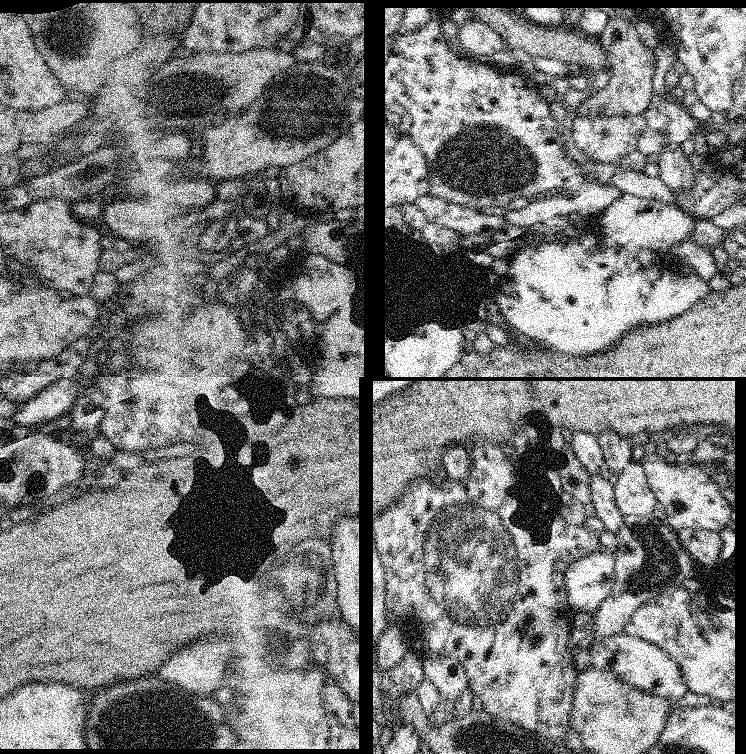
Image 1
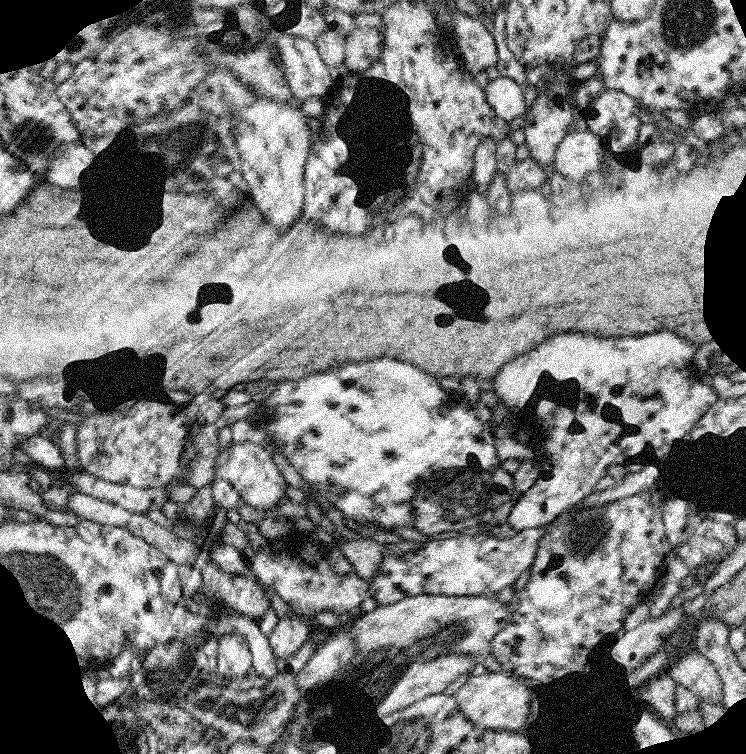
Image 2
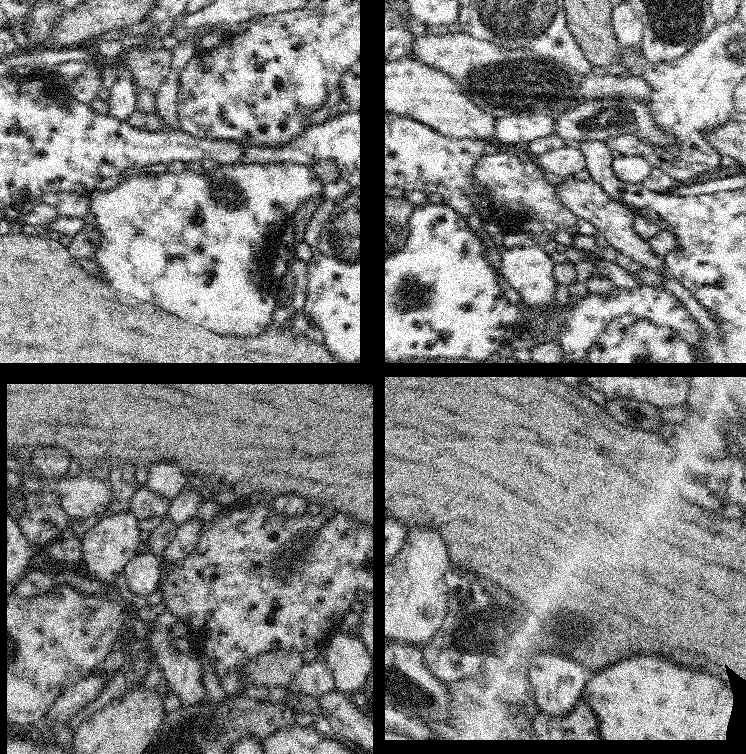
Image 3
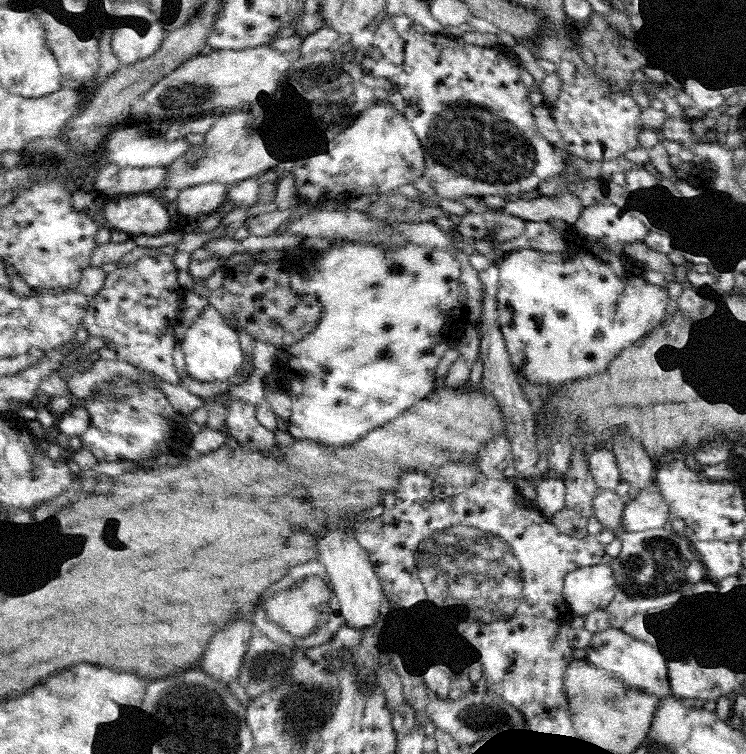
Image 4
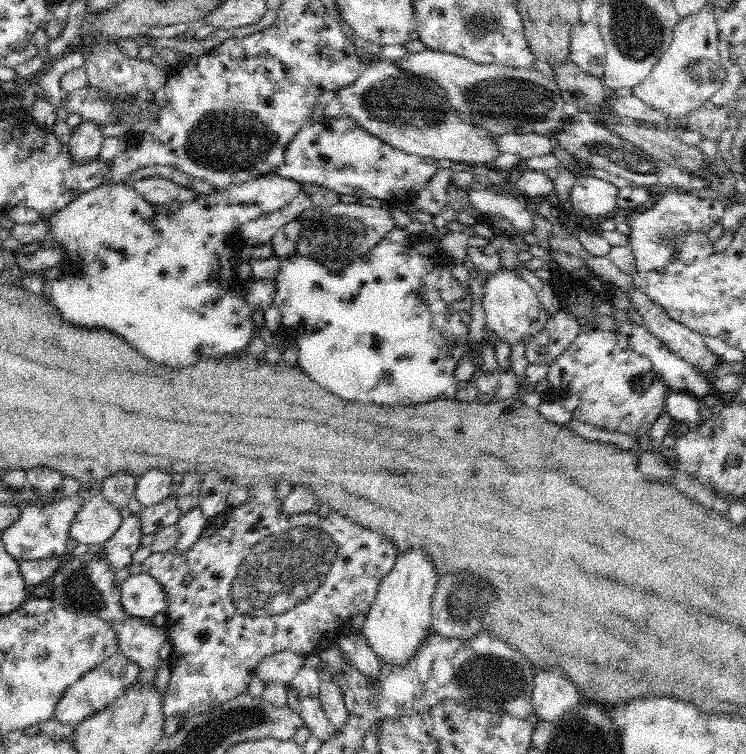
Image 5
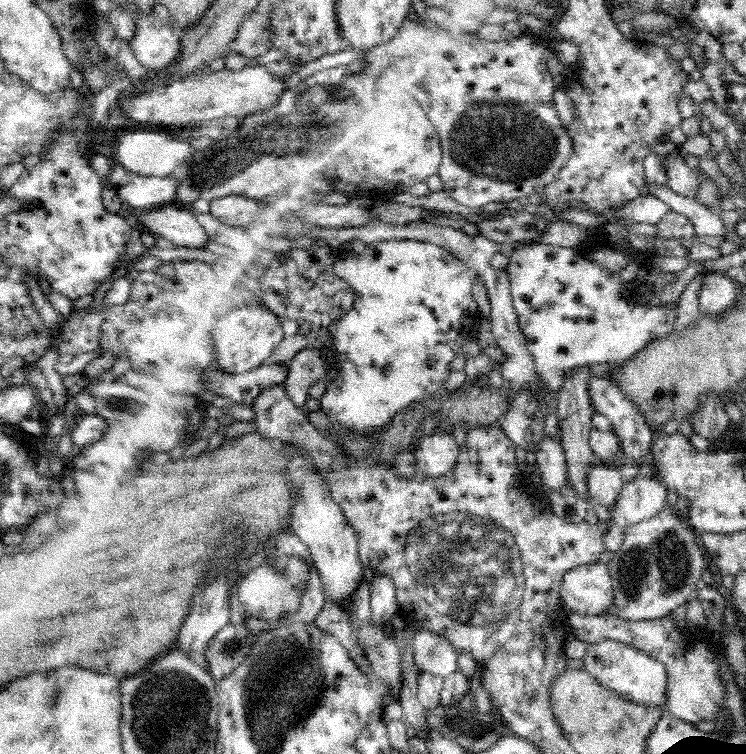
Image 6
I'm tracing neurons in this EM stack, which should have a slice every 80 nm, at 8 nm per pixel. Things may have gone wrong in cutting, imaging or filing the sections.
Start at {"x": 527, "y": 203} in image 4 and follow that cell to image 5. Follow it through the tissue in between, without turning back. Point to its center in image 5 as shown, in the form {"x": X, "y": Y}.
{"x": 159, "y": 191}

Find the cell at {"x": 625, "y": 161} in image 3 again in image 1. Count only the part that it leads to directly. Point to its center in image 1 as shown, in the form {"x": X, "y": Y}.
{"x": 136, "y": 220}

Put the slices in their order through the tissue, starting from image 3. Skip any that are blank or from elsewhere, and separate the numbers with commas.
3, 2, 5, 1, 4, 6

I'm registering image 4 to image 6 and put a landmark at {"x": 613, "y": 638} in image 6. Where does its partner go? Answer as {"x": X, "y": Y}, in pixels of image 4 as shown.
{"x": 613, "y": 629}

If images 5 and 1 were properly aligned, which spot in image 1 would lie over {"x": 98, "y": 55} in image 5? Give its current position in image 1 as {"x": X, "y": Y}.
{"x": 627, "y": 92}

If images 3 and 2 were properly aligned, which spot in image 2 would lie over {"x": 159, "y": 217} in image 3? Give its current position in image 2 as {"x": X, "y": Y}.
{"x": 641, "y": 417}

